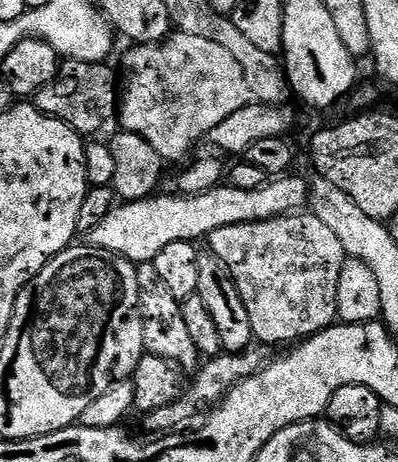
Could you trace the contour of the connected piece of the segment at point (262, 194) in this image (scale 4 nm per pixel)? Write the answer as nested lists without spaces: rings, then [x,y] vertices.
[[[277,176],[254,191],[238,191],[231,183],[224,183],[219,189],[211,189],[197,197],[153,195],[145,201],[120,203],[94,227],[94,231],[86,234],[86,241],[96,249],[105,249],[133,263],[152,263],[170,243],[196,243],[199,237],[206,239],[222,227],[269,221],[301,212],[309,204],[310,185],[307,180],[292,176]]]

